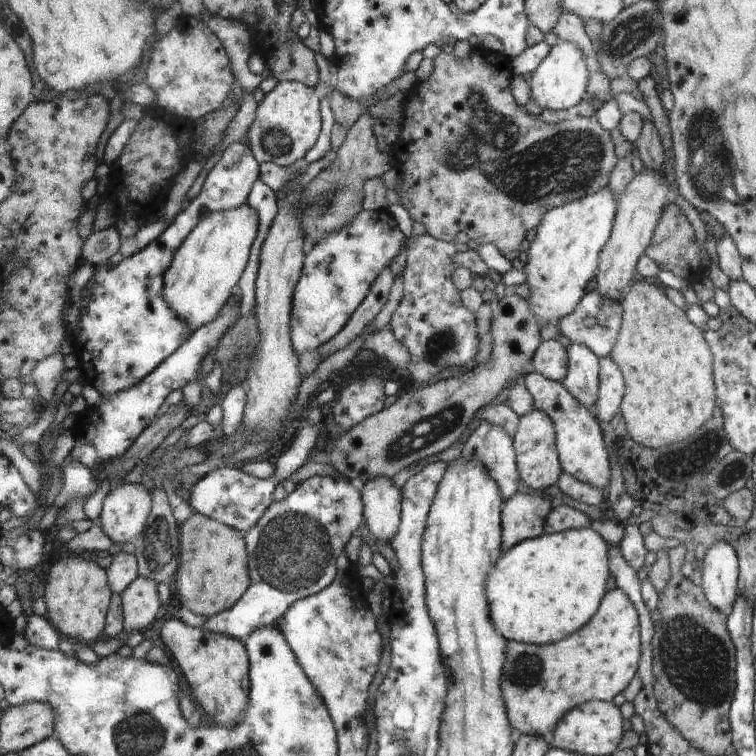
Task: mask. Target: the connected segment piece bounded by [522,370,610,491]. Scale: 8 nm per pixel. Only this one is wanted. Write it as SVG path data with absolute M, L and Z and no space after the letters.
M534 370L527 373L522 382L533 398L535 408L545 411L556 427L557 453L560 455L564 472L593 487L607 491L610 484L609 452L596 418L570 394L564 383L546 378Z

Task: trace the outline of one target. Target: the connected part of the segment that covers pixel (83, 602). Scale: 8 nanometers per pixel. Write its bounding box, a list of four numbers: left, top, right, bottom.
[44,552,114,644]

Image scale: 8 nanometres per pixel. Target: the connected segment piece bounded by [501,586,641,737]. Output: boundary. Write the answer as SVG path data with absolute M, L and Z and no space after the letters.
M614 587L605 595L606 602L602 602L602 610L597 610L598 618L594 618L594 622L590 622L590 626L584 625L582 630L578 629L578 634L572 633L569 637L549 645L533 645L518 641L509 641L508 648L510 648L510 654L506 654L506 678L502 678L501 686L504 686L504 690L506 690L506 702L508 702L508 706L510 706L510 712L508 712L508 714L510 714L509 721L512 723L516 735L524 733L543 737L547 732L552 732L558 720L560 720L566 712L572 710L574 706L586 701L612 701L616 694L620 694L620 692L630 684L632 677L637 673L641 660L641 620L638 620L639 612L633 605L633 601L629 598L629 595L620 587Z

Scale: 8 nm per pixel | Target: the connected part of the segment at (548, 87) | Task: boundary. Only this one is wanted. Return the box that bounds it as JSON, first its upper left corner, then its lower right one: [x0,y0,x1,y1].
[527,40,589,110]

